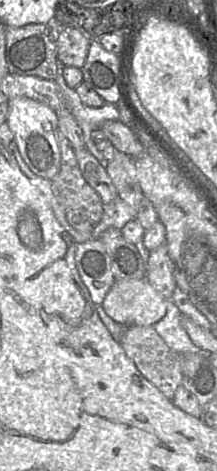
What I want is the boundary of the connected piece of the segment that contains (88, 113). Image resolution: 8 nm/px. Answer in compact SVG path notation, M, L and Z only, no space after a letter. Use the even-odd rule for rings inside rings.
M58 61L58 73L55 78L62 95L66 101L67 107L76 118L83 132L83 138L86 148L106 169L109 161L105 159L102 152L99 151L91 137L92 131L100 128L106 121L117 121L119 119L119 111L116 104L105 102L101 107L88 107L84 105L76 90L67 86L62 75L63 65Z

